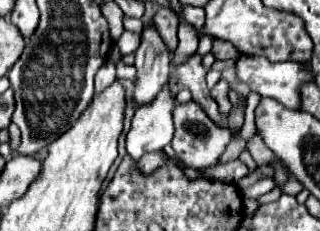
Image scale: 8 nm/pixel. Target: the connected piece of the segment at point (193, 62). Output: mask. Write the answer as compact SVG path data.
M197 52L191 54L187 60L183 60L181 64L171 64L171 78L175 78L181 86L189 88L193 94L193 100L209 114L209 118L213 118L213 122L217 120L219 126L223 126L217 102L209 96L209 88L205 84L205 74L207 74L207 70L203 68L201 56Z

